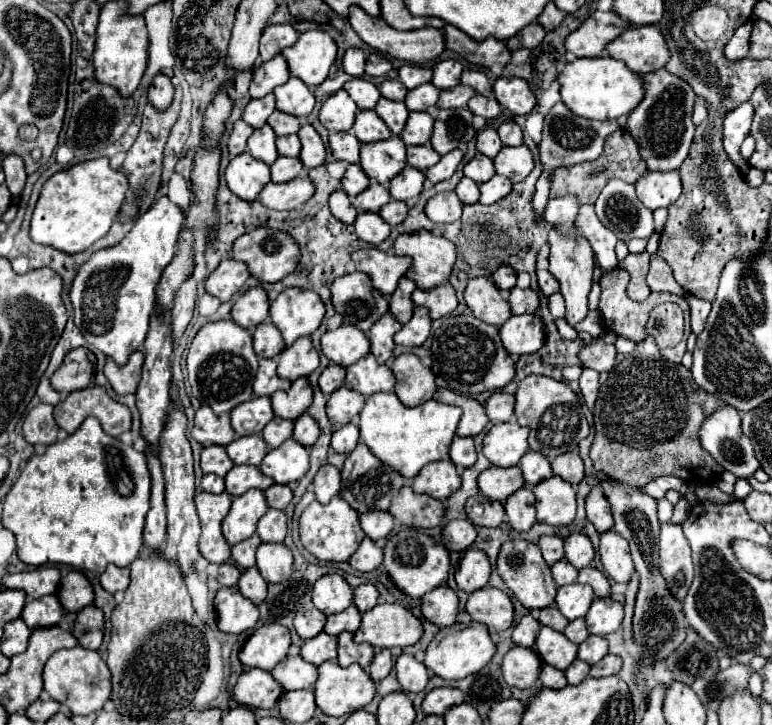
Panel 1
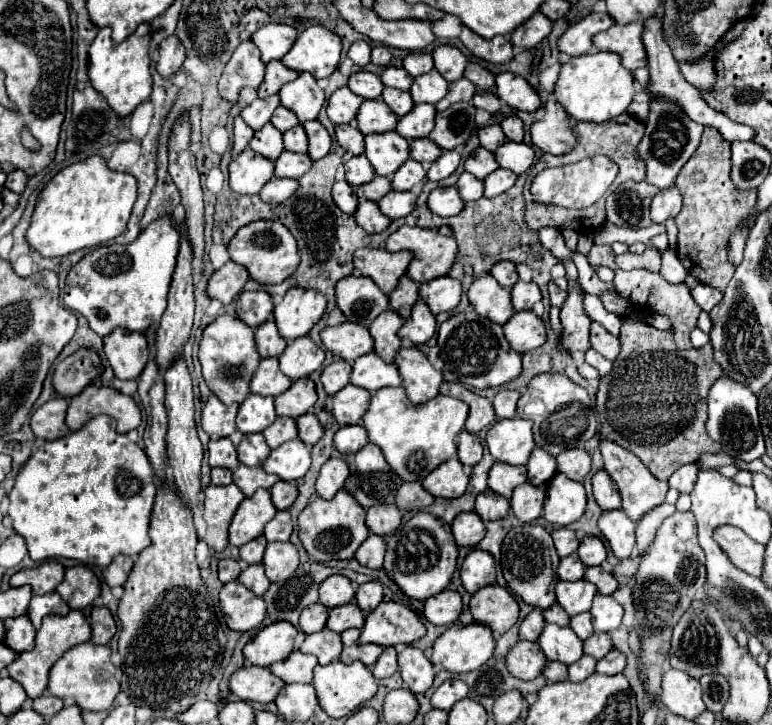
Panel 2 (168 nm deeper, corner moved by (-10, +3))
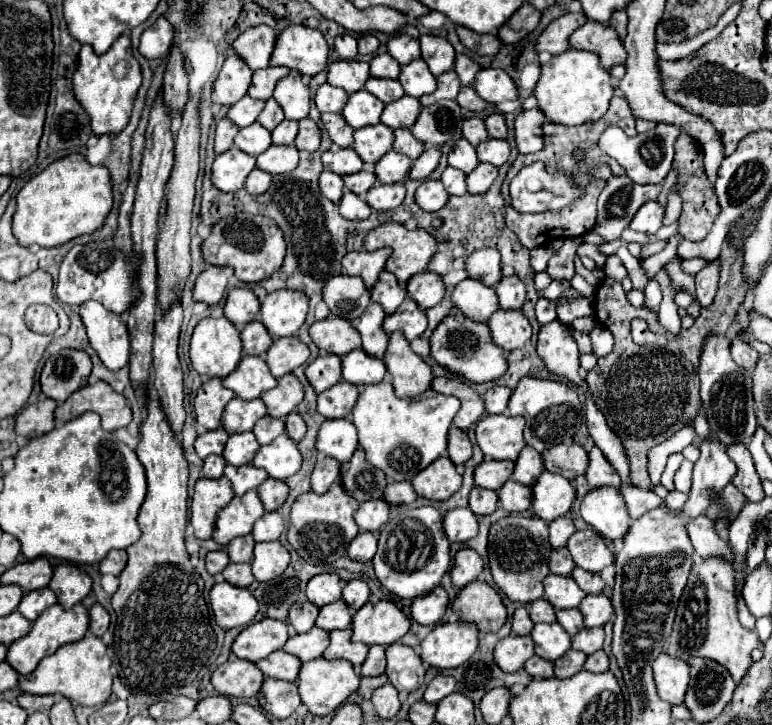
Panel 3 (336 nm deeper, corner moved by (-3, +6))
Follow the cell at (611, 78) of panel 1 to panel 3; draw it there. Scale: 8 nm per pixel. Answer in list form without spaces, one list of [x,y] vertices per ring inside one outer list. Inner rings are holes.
[[[570,49],[552,57],[542,65],[542,77],[534,89],[538,99],[538,107],[552,123],[560,125],[584,125],[590,121],[598,121],[608,111],[610,99],[614,97],[612,75],[608,69],[600,65],[600,57],[590,51]],[[584,121],[584,123],[574,123]]]

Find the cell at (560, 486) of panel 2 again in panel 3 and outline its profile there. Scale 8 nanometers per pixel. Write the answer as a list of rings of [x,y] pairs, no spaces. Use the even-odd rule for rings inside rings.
[[[544,471],[532,487],[532,511],[546,523],[566,515],[576,499],[572,483],[556,473]]]

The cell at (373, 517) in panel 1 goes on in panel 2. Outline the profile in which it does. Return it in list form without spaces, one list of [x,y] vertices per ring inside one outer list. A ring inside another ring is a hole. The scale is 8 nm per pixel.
[[[375,506],[367,510],[365,524],[373,534],[387,536],[393,534],[401,524],[401,510],[397,506]]]

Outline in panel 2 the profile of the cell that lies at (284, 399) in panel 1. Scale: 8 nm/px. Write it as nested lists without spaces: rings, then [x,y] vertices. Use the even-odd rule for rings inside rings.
[[[309,378],[295,380],[287,392],[283,392],[281,396],[275,398],[277,416],[299,418],[301,414],[309,412],[315,402],[317,402],[315,384]]]

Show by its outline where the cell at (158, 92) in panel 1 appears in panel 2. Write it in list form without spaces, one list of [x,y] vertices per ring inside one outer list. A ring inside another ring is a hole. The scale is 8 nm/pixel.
[[[173,34],[169,38],[165,38],[159,44],[159,60],[157,60],[157,72],[165,78],[169,78],[171,74],[175,74],[181,64],[185,60],[185,48],[183,44],[179,44],[179,38]]]

